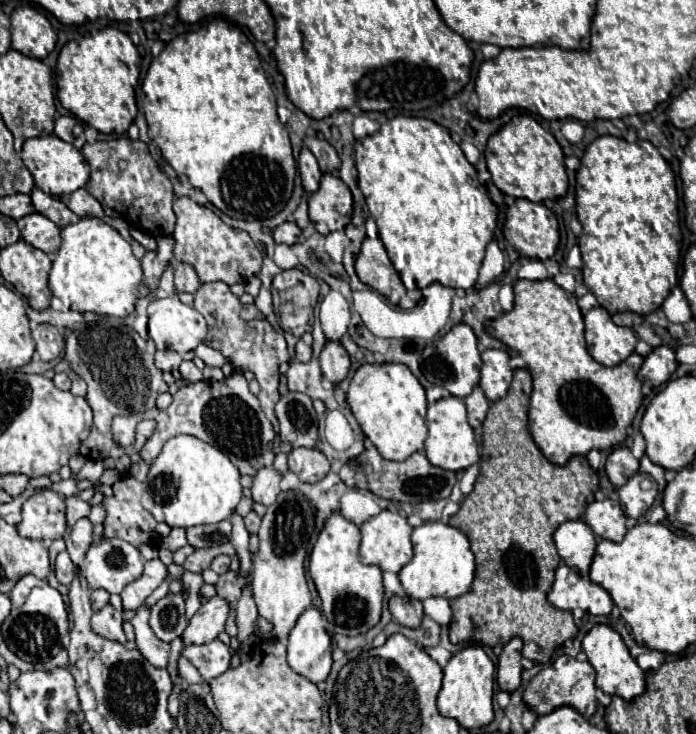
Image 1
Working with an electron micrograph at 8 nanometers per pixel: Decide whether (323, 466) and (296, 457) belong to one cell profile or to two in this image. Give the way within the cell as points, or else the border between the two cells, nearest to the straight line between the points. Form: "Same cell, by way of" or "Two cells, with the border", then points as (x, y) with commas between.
Same cell, by way of (311, 456)

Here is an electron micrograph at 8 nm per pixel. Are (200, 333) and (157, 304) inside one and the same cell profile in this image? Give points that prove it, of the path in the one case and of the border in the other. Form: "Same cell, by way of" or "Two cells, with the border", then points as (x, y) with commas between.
Same cell, by way of (188, 330)

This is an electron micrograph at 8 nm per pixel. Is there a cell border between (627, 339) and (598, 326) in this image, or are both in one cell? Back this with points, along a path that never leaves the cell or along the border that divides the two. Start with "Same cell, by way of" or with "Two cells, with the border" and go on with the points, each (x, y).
Same cell, by way of (613, 334)

